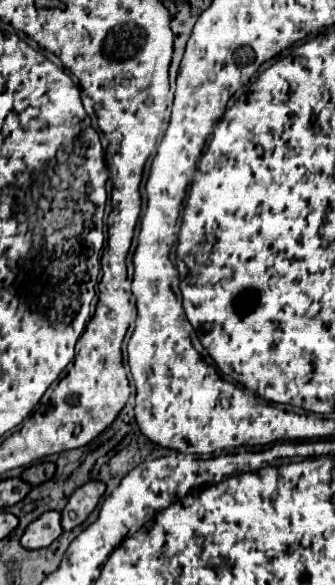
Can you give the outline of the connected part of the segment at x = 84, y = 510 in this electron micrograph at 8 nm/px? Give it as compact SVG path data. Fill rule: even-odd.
M88 482L82 488L78 488L70 498L66 508L62 510L62 528L64 530L72 530L76 526L80 526L98 506L102 494L104 494L106 486L102 482ZM76 516L76 518L72 518Z

